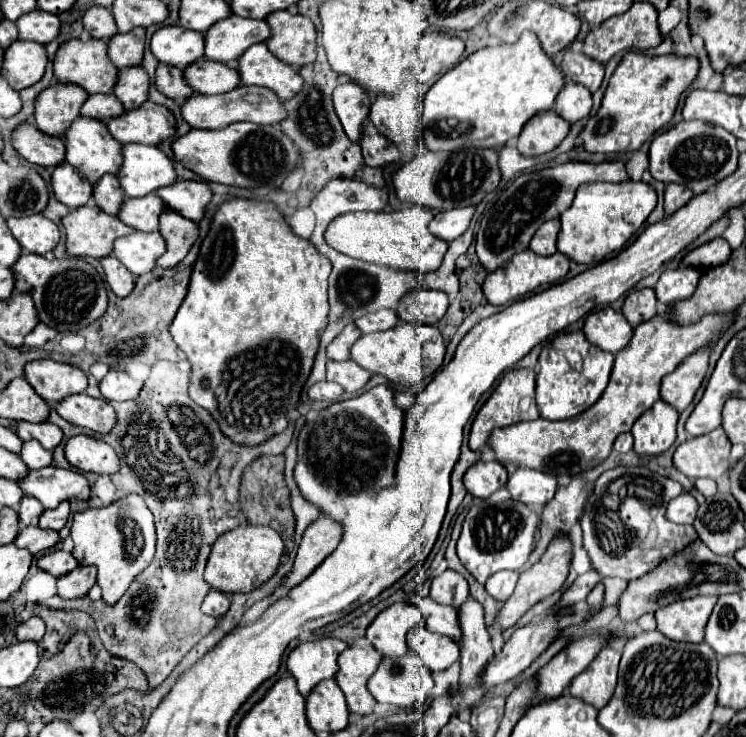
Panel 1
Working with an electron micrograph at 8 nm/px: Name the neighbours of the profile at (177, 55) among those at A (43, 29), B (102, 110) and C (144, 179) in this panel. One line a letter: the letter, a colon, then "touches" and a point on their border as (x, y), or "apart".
A: apart
B: apart
C: apart

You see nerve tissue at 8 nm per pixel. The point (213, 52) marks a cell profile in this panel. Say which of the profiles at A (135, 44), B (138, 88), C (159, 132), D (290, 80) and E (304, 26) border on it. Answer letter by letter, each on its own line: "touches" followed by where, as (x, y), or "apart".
A: apart
B: apart
C: apart
D: touches (246, 49)
E: touches (269, 30)

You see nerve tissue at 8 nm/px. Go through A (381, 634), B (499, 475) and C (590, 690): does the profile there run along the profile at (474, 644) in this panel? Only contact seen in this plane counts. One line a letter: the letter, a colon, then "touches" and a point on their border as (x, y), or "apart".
A: apart
B: apart
C: apart

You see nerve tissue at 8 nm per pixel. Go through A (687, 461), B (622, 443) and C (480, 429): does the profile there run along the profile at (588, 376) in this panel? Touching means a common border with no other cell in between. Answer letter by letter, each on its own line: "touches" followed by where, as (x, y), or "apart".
A: apart
B: apart
C: touches (534, 395)

